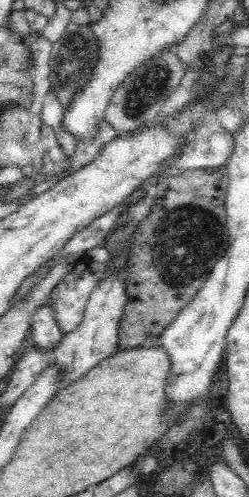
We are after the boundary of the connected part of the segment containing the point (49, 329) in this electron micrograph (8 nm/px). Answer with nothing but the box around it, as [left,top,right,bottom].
[31,299,63,350]

